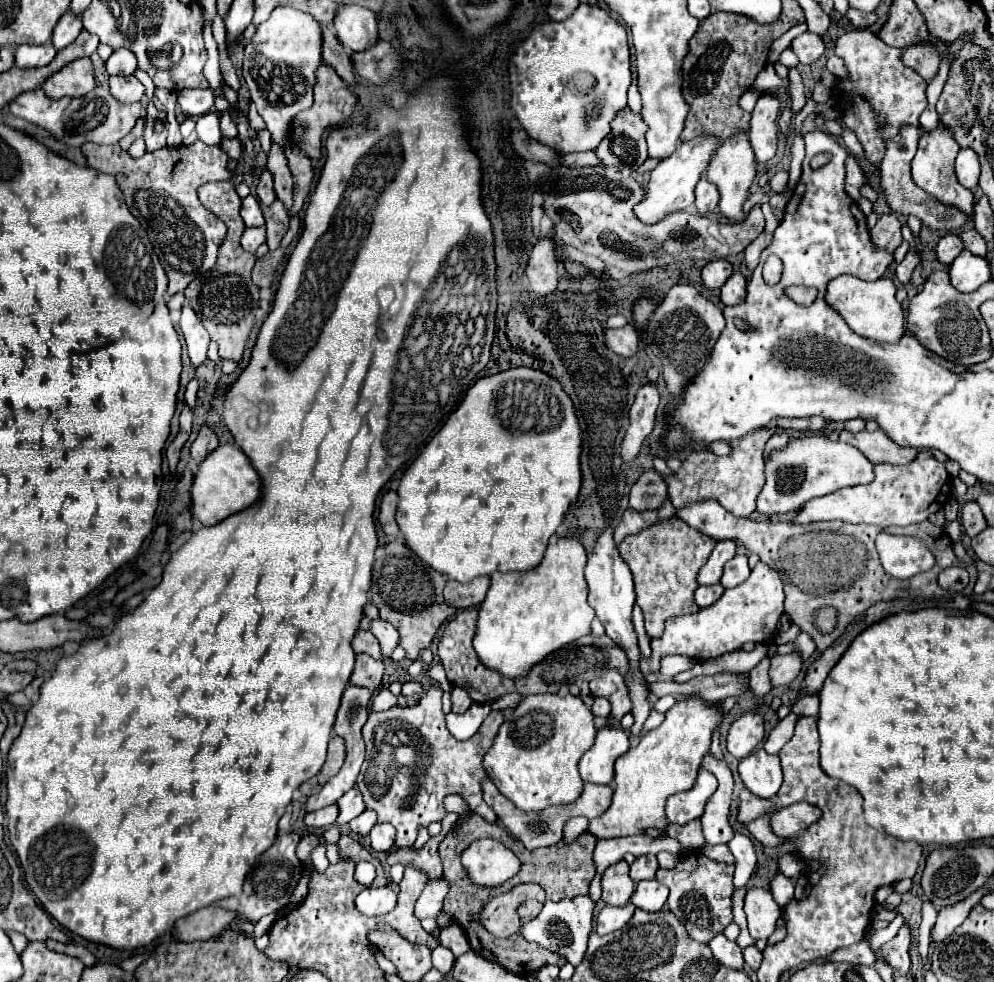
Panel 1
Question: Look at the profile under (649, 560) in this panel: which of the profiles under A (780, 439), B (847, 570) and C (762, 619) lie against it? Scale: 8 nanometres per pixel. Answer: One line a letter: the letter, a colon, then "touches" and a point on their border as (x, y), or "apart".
A: apart
B: touches (695, 528)
C: touches (674, 617)

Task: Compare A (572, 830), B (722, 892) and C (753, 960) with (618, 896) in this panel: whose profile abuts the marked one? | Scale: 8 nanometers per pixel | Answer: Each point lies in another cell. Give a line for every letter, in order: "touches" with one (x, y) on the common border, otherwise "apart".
A: apart
B: apart
C: apart

